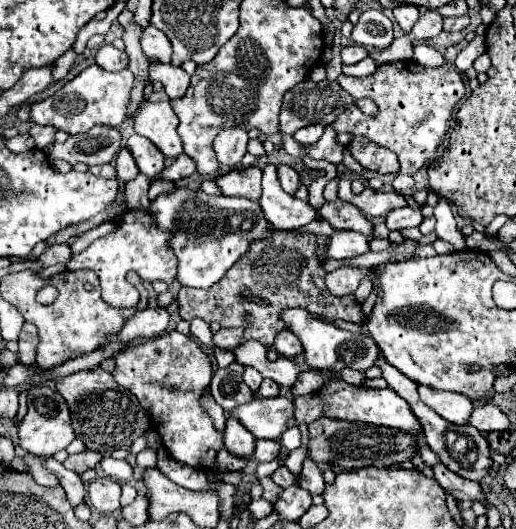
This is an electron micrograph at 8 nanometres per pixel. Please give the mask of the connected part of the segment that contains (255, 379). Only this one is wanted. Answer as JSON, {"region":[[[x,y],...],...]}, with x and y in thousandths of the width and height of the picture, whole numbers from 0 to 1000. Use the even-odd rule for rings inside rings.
{"region":[[[473,692],[473,722],[496,741],[500,730],[508,726],[508,707],[500,699],[492,699],[488,692]]]}

